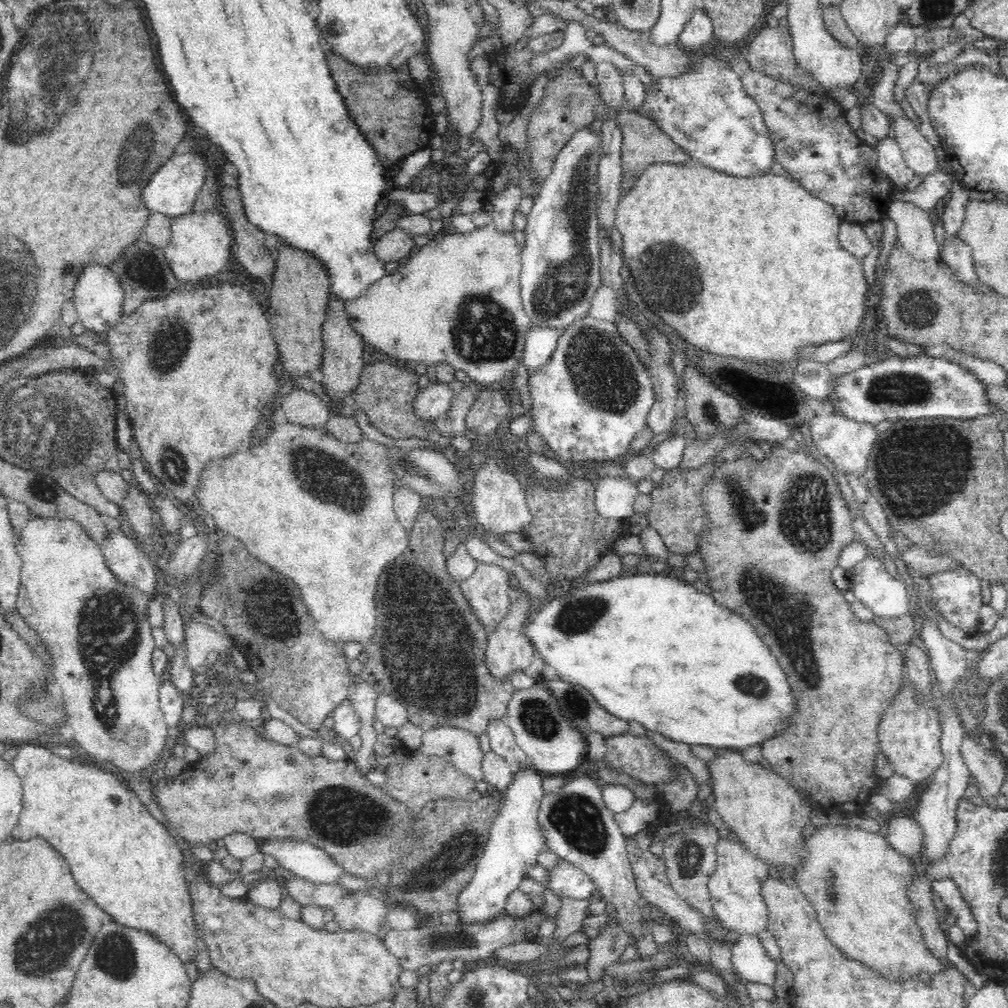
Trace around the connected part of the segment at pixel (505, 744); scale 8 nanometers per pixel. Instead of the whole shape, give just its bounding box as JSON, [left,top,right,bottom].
[487,720,529,774]

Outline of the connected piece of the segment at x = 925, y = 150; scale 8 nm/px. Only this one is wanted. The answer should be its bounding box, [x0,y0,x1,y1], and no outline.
[896,118,940,181]

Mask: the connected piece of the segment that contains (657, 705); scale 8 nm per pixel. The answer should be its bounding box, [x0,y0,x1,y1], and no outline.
[527,573,796,750]

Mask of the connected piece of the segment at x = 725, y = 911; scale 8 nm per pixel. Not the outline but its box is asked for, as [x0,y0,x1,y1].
[708,838,770,935]

